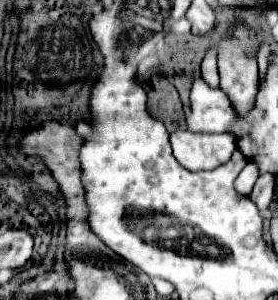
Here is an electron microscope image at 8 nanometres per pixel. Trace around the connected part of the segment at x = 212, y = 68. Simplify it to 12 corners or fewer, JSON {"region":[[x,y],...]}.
{"region":[[210,49],[201,63],[201,76],[213,88],[219,87],[217,56]]}

